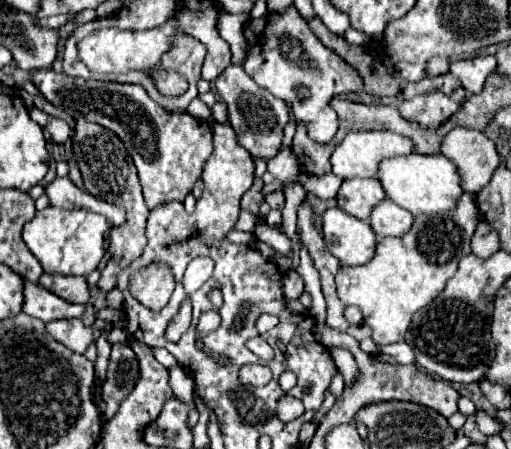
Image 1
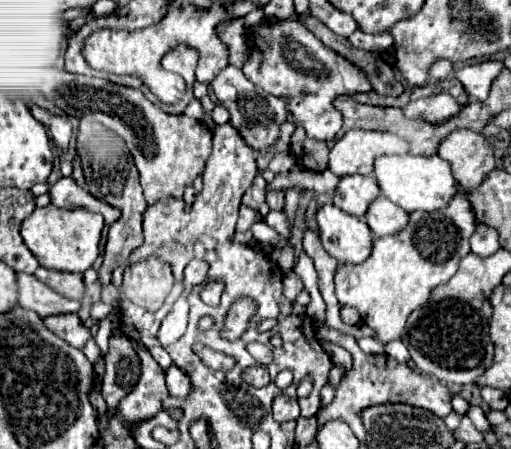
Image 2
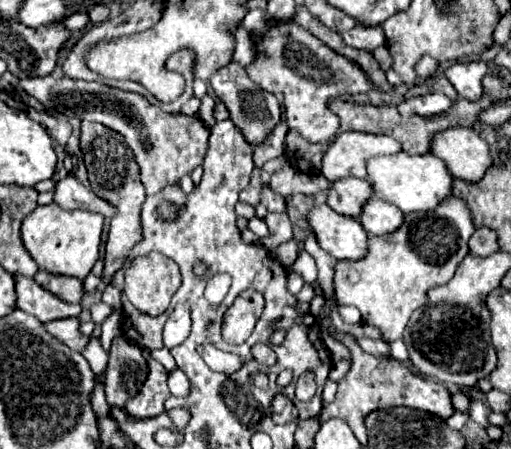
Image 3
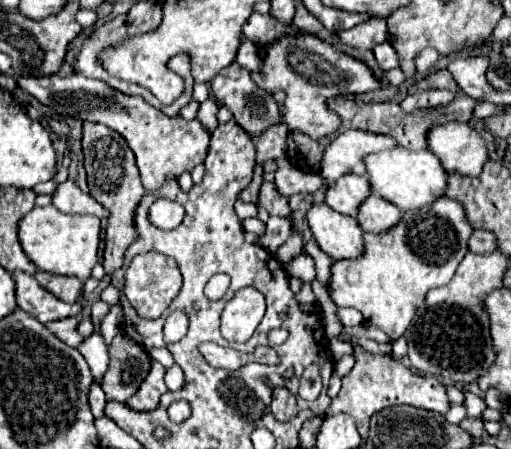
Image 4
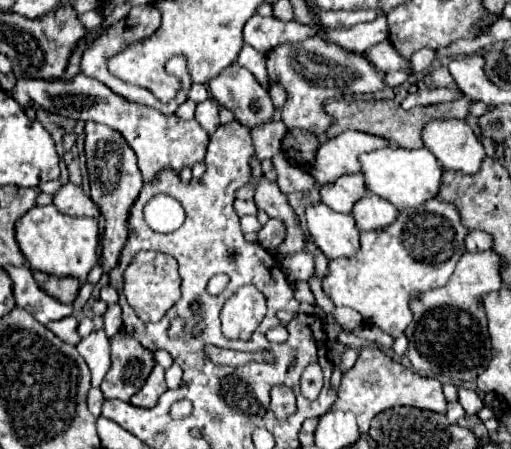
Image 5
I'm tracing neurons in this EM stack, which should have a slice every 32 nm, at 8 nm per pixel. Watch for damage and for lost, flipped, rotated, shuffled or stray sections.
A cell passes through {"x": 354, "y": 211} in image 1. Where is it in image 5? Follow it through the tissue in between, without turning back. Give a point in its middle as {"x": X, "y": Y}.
{"x": 340, "y": 195}

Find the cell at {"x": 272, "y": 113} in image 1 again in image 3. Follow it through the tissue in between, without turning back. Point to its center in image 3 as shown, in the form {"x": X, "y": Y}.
{"x": 256, "y": 113}

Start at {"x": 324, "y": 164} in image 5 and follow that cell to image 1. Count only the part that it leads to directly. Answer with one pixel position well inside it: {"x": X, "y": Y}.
{"x": 358, "y": 155}

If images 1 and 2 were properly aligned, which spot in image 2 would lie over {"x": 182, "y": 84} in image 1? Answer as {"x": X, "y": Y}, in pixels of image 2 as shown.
{"x": 179, "y": 86}

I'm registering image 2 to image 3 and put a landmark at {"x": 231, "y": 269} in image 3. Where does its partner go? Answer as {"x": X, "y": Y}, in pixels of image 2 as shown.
{"x": 228, "y": 272}

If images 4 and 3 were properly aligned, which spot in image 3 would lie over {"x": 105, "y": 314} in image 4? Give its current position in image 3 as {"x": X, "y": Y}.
{"x": 104, "y": 315}

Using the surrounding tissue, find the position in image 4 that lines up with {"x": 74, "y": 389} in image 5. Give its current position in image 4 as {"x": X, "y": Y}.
{"x": 74, "y": 389}

